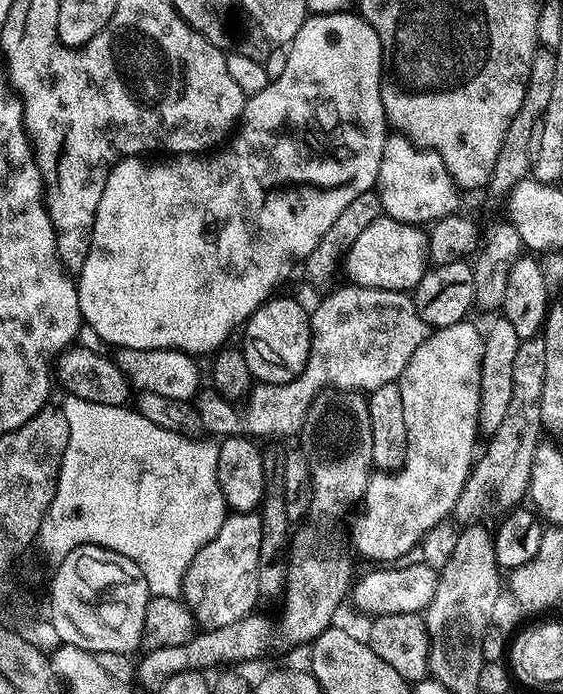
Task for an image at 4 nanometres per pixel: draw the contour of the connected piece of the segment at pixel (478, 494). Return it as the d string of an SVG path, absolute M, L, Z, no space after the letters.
M535 336L530 339L521 341L521 344L518 346L518 350L514 354L514 364L512 366L512 369L510 370L510 375L513 379L513 381L510 382L510 406L507 407L506 414L504 415L504 417L502 417L502 426L498 426L498 430L494 430L487 437L488 445L486 445L484 448L484 457L481 458L481 456L480 456L479 459L477 459L475 461L475 463L473 463L471 466L471 472L468 475L468 480L465 482L465 486L461 492L461 496L458 497L458 499L456 500L456 511L454 513L454 520L457 520L457 522L458 522L457 525L467 526L467 525L473 523L474 521L477 521L480 518L480 516L479 516L480 511L483 510L484 503L487 502L488 495L490 495L491 492L493 492L493 494L496 495L497 502L500 504L505 504L505 506L506 506L505 509L508 509L508 510L511 510L515 507L517 507L517 505L519 505L521 503L521 501L523 501L520 499L522 499L522 498L525 499L525 497L527 497L529 495L529 484L530 484L531 478L532 478L532 464L535 462L536 449L542 444L542 438L540 438L540 436L542 437L542 419L541 419L541 415L539 413L539 399L541 397L542 377L545 374L544 361L545 361L545 347L543 344L543 340L540 336Z

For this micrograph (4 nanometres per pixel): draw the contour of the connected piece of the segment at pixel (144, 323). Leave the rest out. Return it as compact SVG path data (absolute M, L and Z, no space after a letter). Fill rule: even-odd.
M351 11L325 16L309 15L308 20L302 22L302 30L294 34L292 43L287 45L286 49L288 57L283 73L271 80L266 90L258 90L258 94L245 99L238 127L226 146L211 154L176 154L168 158L172 160L156 160L153 164L144 160L148 158L125 156L117 159L116 165L108 172L106 186L102 190L102 202L98 202L98 214L92 227L92 245L76 280L83 323L94 330L97 341L104 343L105 340L106 343L113 344L113 349L116 350L176 348L196 358L200 358L203 352L215 353L231 341L228 339L231 338L232 331L236 327L237 331L247 324L248 318L277 291L275 288L291 274L296 260L298 264L312 253L314 246L318 246L322 234L326 234L326 230L334 226L334 218L338 218L338 214L346 210L346 205L354 202L358 194L375 189L384 145L380 140L380 123L385 118L382 94L378 87L382 70L382 46L376 41L374 30L364 21L363 16L353 14ZM275 224L278 231L288 233L278 237L277 240L267 240L263 228L272 228Z

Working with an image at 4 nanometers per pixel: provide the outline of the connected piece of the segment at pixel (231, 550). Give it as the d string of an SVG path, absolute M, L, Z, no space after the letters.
M256 512L229 515L222 530L218 530L218 534L194 554L184 574L182 599L205 629L230 626L244 619L253 613L256 600L261 599L258 578L254 575L259 570L261 525Z

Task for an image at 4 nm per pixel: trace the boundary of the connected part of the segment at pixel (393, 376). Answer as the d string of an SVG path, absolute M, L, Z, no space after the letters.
M347 286L332 292L310 312L312 341L302 374L285 384L253 383L239 412L231 400L223 400L215 390L201 390L194 397L200 428L216 438L246 436L249 438L295 437L317 393L331 386L371 394L378 386L399 381L414 350L430 335L430 329L416 309L408 292Z

